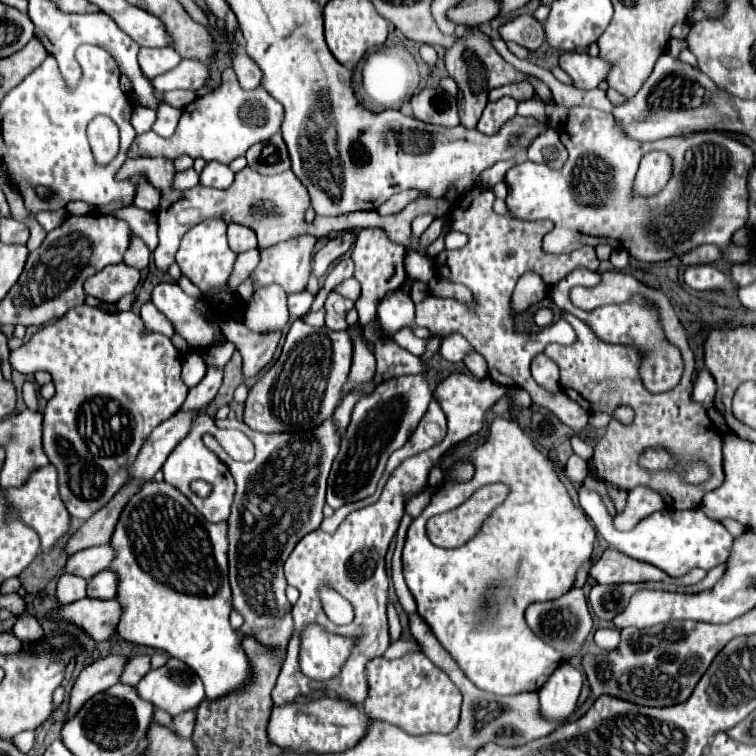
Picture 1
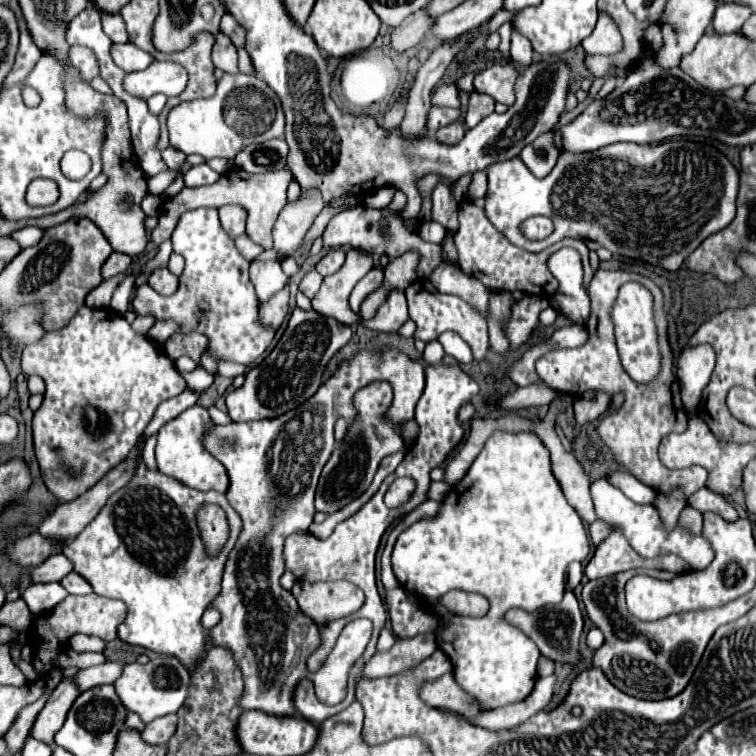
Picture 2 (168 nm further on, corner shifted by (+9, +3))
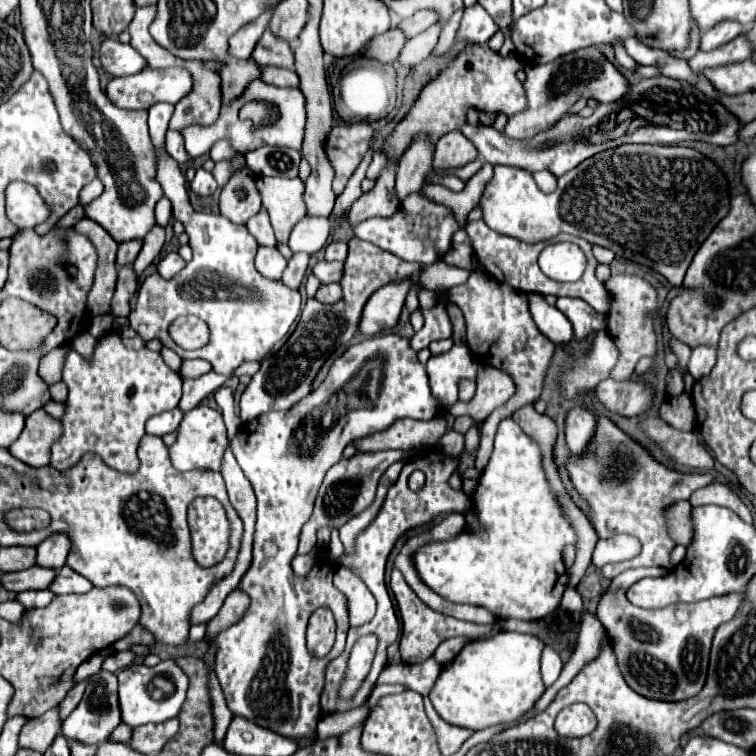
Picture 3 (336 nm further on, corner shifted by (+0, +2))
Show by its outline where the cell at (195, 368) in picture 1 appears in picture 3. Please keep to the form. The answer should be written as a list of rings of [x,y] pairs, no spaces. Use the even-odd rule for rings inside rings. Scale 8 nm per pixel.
[[[183,360],[181,362],[181,378],[199,378],[211,370],[211,364],[207,360]]]

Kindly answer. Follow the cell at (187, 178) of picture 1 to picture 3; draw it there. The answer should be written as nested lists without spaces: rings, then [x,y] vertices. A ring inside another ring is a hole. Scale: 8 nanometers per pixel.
[[[161,198],[155,208],[155,222],[165,228],[169,224],[169,220],[171,220],[171,202],[167,198]]]

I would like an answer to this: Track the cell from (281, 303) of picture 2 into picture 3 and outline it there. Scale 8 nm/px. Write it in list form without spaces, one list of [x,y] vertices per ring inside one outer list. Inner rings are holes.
[[[295,252],[287,262],[287,268],[283,272],[283,282],[291,288],[299,288],[303,276],[307,272],[307,264],[309,264],[309,254]]]

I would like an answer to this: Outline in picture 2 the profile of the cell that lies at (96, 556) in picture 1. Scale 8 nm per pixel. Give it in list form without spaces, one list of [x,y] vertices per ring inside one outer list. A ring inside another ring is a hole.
[[[54,553],[34,569],[32,577],[34,583],[50,583],[50,581],[62,581],[72,571],[74,563],[70,563],[70,559],[64,553]]]

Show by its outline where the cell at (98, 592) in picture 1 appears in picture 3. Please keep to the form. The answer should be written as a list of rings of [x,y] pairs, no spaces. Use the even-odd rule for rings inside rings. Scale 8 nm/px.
[[[63,566],[59,570],[59,576],[55,576],[55,584],[51,584],[51,592],[55,594],[83,594],[89,592],[93,584],[89,584],[87,578],[73,572],[69,566]]]

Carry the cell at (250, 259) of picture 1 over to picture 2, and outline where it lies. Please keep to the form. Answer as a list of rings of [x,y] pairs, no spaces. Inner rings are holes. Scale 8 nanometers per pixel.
[[[242,235],[242,237],[238,237],[238,241],[236,241],[236,247],[238,247],[238,251],[244,255],[244,259],[248,259],[248,261],[252,261],[252,259],[256,259],[264,249],[260,247],[260,245],[256,245],[248,235]]]

